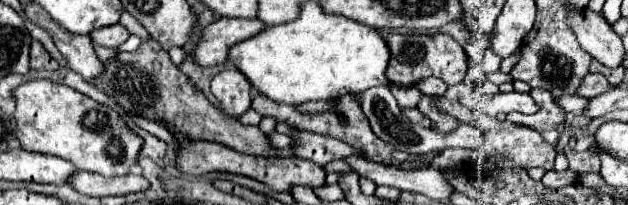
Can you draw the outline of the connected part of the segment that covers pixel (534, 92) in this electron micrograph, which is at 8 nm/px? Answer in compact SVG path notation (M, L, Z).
M531 88L529 94L533 96L533 100L539 106L537 114L509 112L507 114L509 122L517 122L521 126L535 128L537 132L545 132L545 130L557 128L565 120L565 110L555 102L555 98L553 98L553 94L549 94L549 90L545 90L545 88Z

